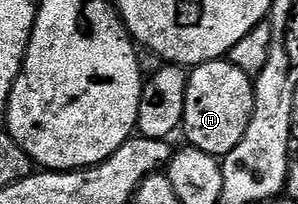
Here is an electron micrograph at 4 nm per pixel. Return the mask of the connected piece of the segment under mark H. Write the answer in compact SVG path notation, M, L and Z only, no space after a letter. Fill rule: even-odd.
M211 60L205 64L195 65L188 72L186 86L186 106L182 133L191 147L202 150L206 154L223 158L242 142L242 134L246 134L246 126L250 126L250 118L254 114L254 98L256 86L253 77L242 74L238 66L229 60Z

